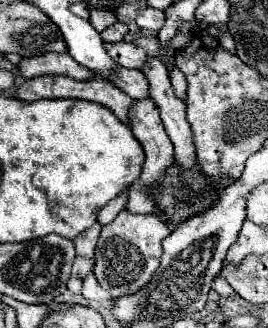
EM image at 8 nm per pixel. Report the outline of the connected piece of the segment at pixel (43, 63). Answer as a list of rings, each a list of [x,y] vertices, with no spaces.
[[[48,53],[48,55],[36,55],[22,59],[18,65],[18,73],[28,77],[40,77],[40,75],[66,75],[72,79],[92,79],[92,71],[76,63],[68,53]]]

